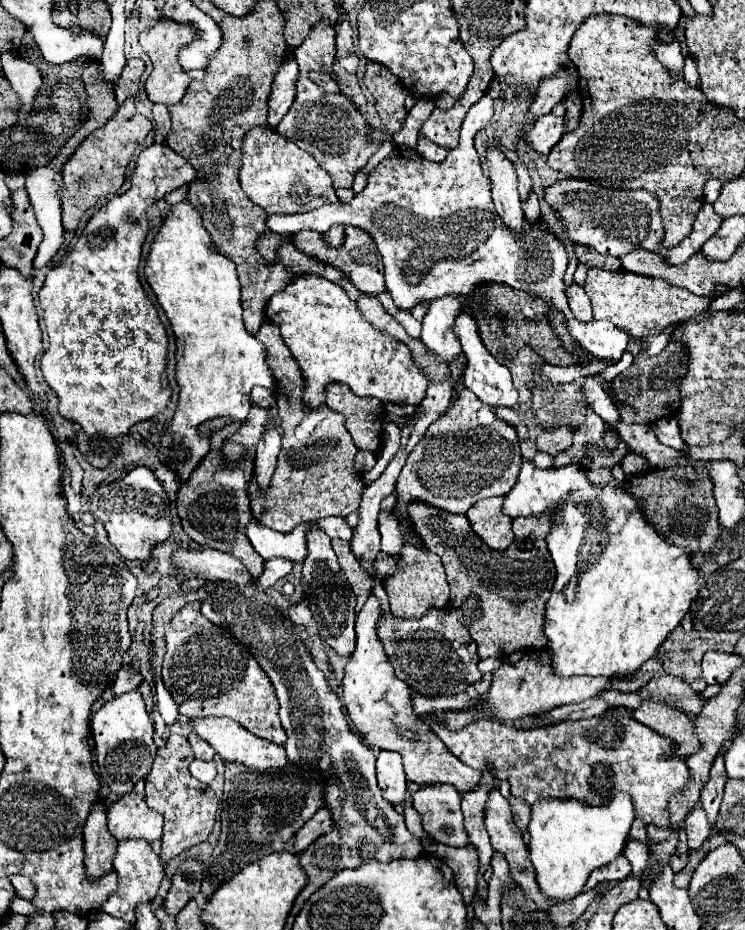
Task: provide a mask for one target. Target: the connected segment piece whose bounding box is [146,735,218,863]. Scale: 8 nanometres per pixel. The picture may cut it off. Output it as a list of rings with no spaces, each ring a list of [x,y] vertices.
[[[170,735],[166,745],[158,749],[152,769],[146,777],[146,803],[164,815],[164,835],[162,835],[162,855],[160,861],[168,863],[174,855],[184,849],[198,845],[208,839],[214,819],[216,819],[216,797],[214,791],[194,779],[188,773],[188,765],[194,761],[194,753],[182,735]]]

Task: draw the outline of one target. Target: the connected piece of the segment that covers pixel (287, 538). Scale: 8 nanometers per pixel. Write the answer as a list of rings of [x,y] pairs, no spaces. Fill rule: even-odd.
[[[252,521],[246,529],[246,535],[256,549],[256,553],[264,559],[288,559],[292,563],[298,563],[304,559],[304,525],[298,525],[290,533],[280,533],[274,529],[268,529],[266,525],[260,525],[258,521]]]

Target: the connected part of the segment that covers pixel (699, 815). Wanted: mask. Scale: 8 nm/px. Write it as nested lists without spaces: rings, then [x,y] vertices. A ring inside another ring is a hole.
[[[694,807],[684,819],[684,831],[688,835],[688,847],[696,849],[710,837],[710,823],[702,807]]]

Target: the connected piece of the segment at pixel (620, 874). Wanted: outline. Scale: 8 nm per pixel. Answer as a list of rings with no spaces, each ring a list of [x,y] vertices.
[[[620,855],[616,861],[612,861],[612,863],[608,863],[606,867],[600,867],[600,869],[596,869],[590,877],[588,877],[588,881],[586,881],[586,885],[584,885],[584,891],[588,891],[590,887],[594,887],[594,885],[598,885],[598,883],[602,883],[602,881],[622,881],[622,879],[626,879],[628,875],[630,875],[630,865],[628,865],[628,859],[624,857],[624,855]]]

